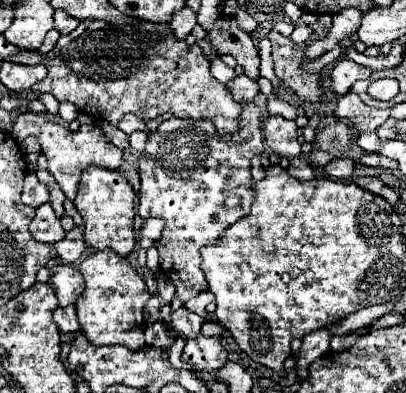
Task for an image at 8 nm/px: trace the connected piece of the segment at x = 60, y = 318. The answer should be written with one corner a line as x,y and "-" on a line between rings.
68,305
68,307
58,307
54,311
54,323
58,325
60,331
64,333
72,333
72,331
80,331
78,319
76,319
76,307

